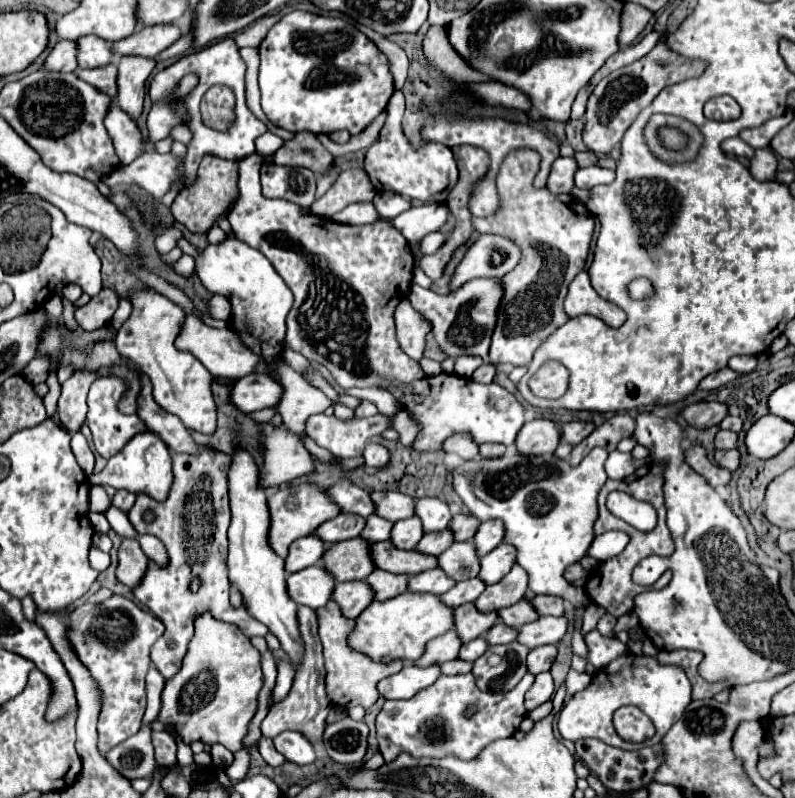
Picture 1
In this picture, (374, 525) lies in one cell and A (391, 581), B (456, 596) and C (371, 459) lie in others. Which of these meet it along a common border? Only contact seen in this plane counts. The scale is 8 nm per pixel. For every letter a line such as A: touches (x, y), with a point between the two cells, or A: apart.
A: apart
B: apart
C: apart

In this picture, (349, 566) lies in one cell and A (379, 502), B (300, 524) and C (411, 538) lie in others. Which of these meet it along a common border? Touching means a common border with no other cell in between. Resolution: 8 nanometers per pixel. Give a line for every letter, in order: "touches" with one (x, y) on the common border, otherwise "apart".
A: apart
B: apart
C: apart

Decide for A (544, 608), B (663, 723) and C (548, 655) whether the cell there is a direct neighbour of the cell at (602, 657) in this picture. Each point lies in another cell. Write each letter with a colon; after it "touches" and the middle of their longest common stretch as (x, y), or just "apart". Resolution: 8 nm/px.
A: apart
B: touches (611, 660)
C: apart

